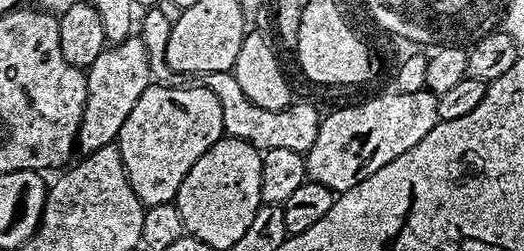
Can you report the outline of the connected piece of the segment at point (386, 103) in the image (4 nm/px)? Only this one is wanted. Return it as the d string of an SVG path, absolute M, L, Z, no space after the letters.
M426 88L409 93L397 93L389 91L381 97L372 97L369 101L360 101L357 105L348 105L345 109L336 109L332 114L325 116L318 127L318 135L314 135L314 143L308 149L304 158L308 168L307 180L322 183L322 187L330 187L332 192L339 195L346 192L350 187L362 183L378 167L386 167L398 155L410 151L422 138L436 126L440 120L438 115L437 94Z

